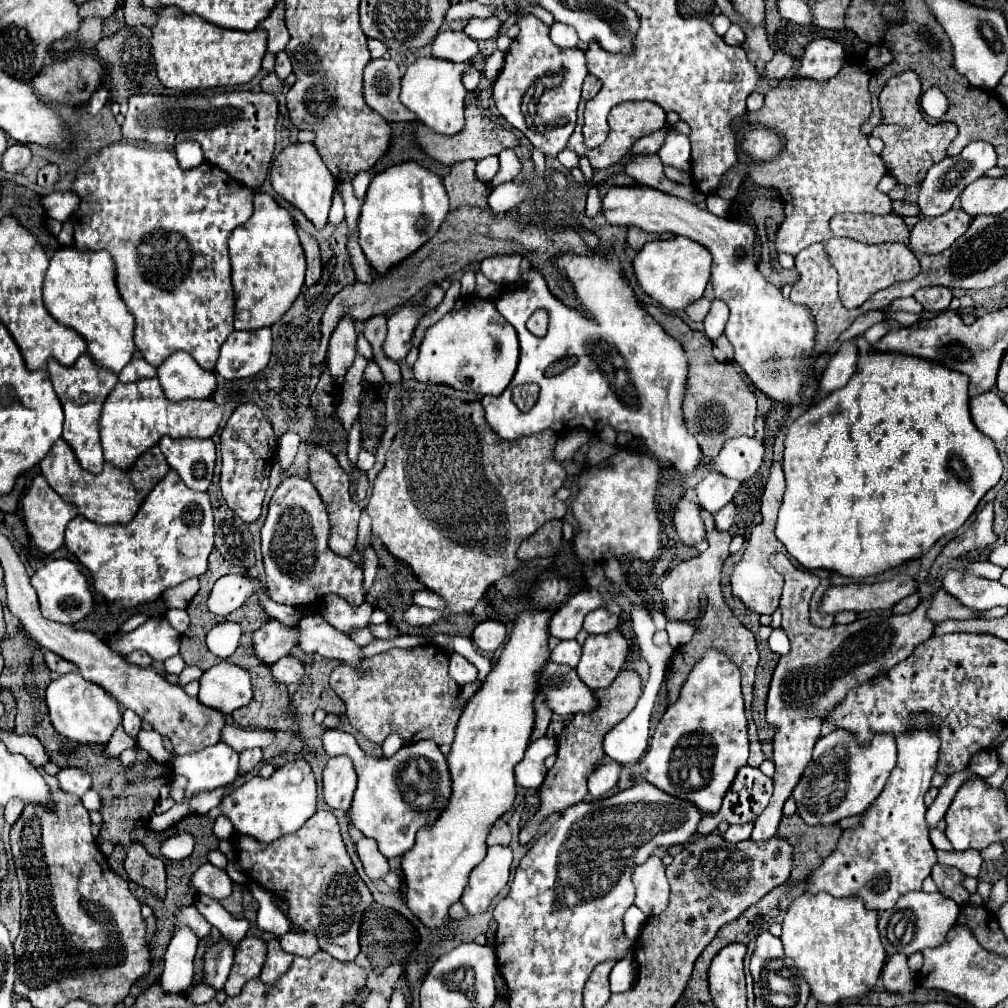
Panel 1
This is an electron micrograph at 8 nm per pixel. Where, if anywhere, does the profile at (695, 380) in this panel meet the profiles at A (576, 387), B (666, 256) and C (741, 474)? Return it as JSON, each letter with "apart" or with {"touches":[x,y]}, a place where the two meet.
{"A":{"touches":[686,377]},"B":{"touches":[667,310]},"C":{"touches":[727,441]}}

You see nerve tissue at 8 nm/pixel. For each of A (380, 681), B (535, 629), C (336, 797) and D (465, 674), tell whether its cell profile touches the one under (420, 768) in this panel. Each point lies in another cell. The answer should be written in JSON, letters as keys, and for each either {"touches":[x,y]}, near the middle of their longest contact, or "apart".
{"A":{"touches":[413,742]},"B":{"touches":[439,811]},"C":{"touches":[355,772]},"D":"apart"}

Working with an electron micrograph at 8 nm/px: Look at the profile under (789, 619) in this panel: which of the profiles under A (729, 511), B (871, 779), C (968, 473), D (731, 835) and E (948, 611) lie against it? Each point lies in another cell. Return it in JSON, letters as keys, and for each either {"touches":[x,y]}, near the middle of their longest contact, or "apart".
{"A":"apart","B":{"touches":[804,768]},"C":{"touches":[798,564]},"D":{"touches":[752,829]},"E":{"touches":[927,612]}}

